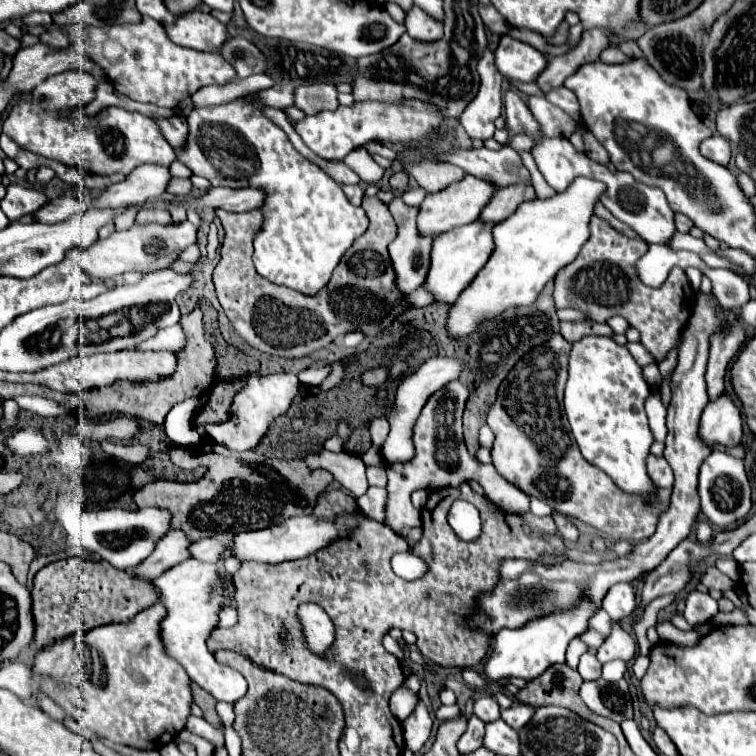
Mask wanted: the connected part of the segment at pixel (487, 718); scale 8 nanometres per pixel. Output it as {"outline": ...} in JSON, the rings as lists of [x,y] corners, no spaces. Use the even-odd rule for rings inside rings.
{"outline":[[[479,697],[473,705],[473,713],[483,721],[483,723],[491,723],[495,719],[499,719],[499,705],[493,697]]]}

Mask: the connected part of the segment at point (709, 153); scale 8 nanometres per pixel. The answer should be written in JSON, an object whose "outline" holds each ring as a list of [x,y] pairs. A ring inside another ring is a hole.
{"outline":[[[711,135],[709,139],[705,139],[701,143],[701,153],[703,153],[703,157],[707,157],[719,165],[727,165],[731,159],[731,145],[725,137]]]}

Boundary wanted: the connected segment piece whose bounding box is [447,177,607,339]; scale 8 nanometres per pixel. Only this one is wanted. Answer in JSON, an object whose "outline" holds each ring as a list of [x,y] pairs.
{"outline":[[[577,177],[563,193],[557,193],[549,199],[531,199],[525,201],[517,207],[517,211],[507,217],[507,221],[501,221],[495,225],[493,235],[495,235],[495,255],[487,261],[487,265],[477,273],[475,281],[459,295],[459,299],[453,303],[447,319],[447,331],[453,339],[467,337],[471,335],[485,319],[497,317],[501,311],[509,307],[521,307],[521,305],[531,305],[535,297],[541,293],[543,285],[557,275],[557,271],[565,265],[569,265],[581,251],[581,247],[589,239],[589,221],[593,217],[595,203],[599,197],[605,193],[605,183],[589,179],[589,177]]]}

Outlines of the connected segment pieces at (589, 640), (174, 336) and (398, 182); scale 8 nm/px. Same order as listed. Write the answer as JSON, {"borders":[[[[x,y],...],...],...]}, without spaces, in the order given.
{"borders":[[[[589,629],[581,639],[583,639],[583,641],[585,641],[593,651],[595,651],[595,649],[605,641],[605,635],[601,635],[601,633],[595,631],[595,629]]],[[[181,323],[167,327],[167,329],[159,329],[151,339],[143,341],[137,345],[139,351],[169,351],[169,353],[179,353],[185,347],[187,339],[183,333]]],[[[403,171],[393,173],[393,175],[389,177],[389,183],[391,183],[391,189],[393,189],[395,193],[403,193],[403,191],[407,189],[407,173],[403,173]]]]}

